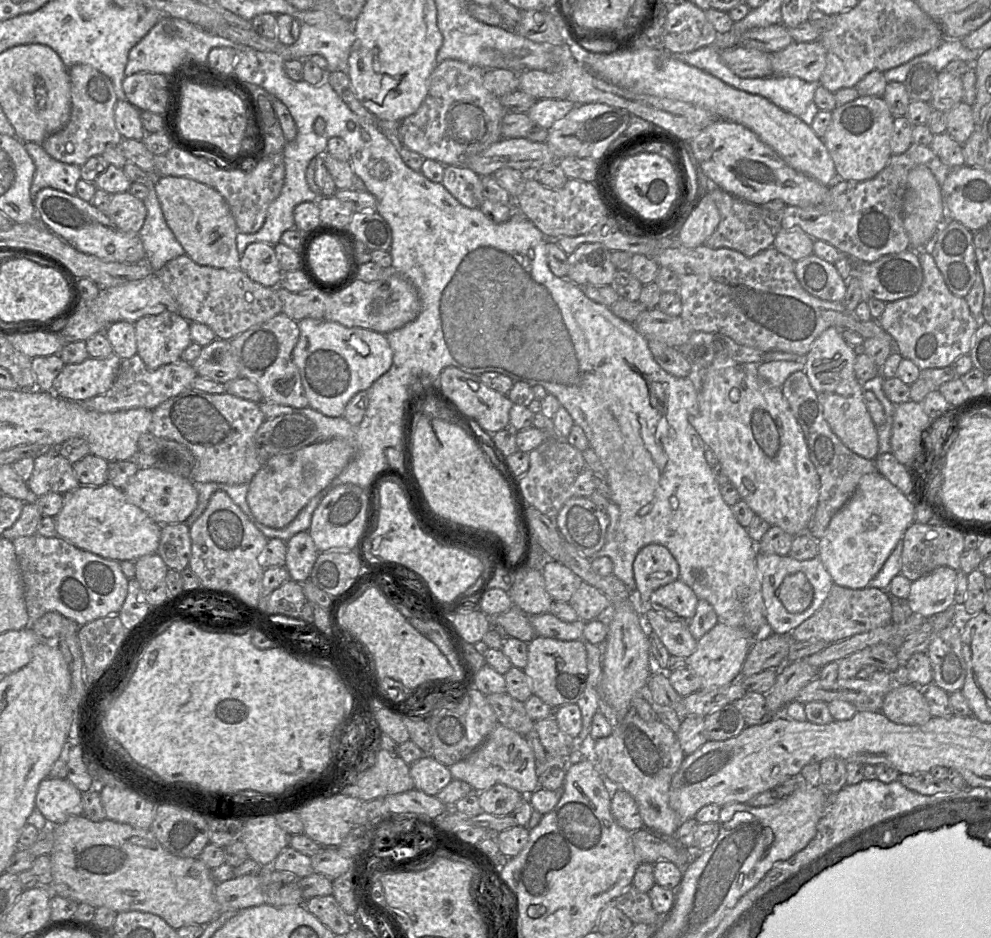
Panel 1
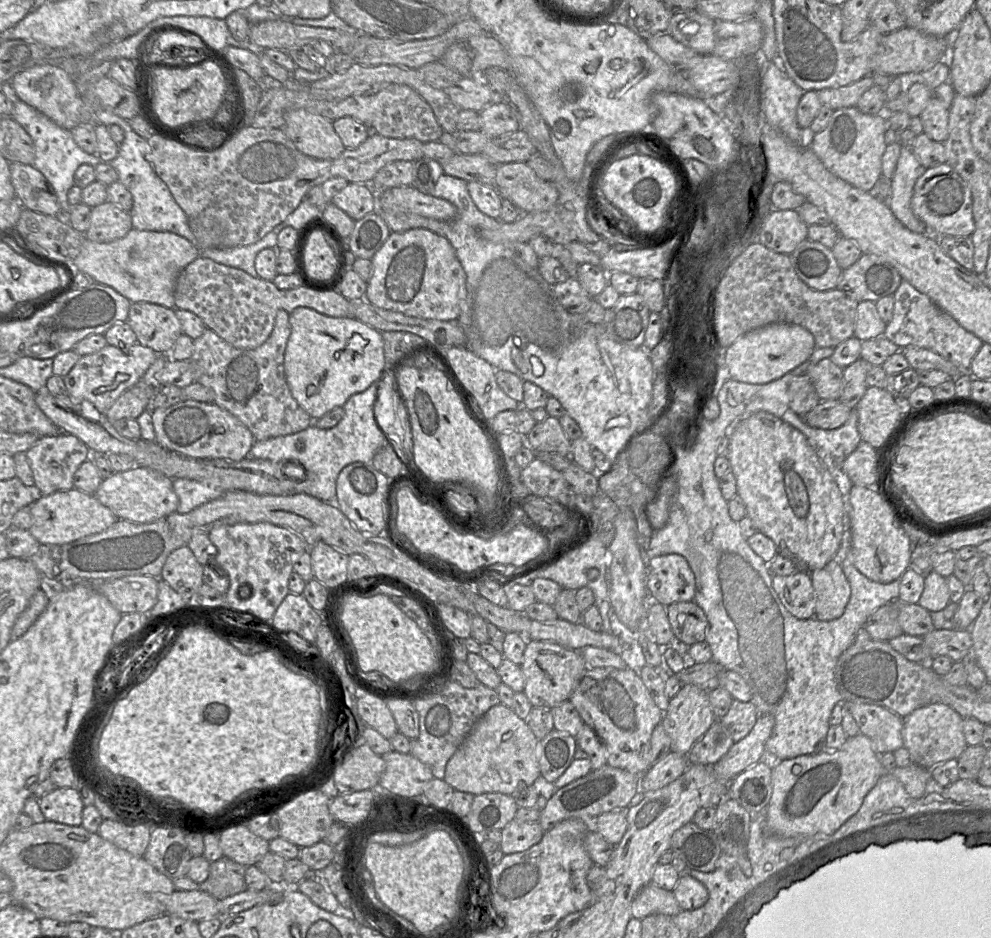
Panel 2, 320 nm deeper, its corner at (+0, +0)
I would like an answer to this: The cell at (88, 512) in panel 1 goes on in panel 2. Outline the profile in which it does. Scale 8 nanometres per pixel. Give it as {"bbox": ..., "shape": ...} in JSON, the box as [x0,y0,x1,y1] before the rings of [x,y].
{"bbox":[29,488,118,544],"shape":[[[76,488],[50,495],[37,493],[37,500],[29,506],[32,513],[32,526],[29,531],[39,544],[70,543],[100,533],[118,520],[116,515],[100,503],[94,494],[87,494]]]}

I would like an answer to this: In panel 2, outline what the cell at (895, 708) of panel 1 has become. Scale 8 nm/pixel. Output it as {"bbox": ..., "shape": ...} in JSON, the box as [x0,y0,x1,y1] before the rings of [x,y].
{"bbox":[903,703,968,770],"shape":[[[933,703],[913,711],[904,718],[903,743],[913,763],[931,770],[952,759],[958,759],[968,746],[963,733],[964,718],[950,706]]]}

